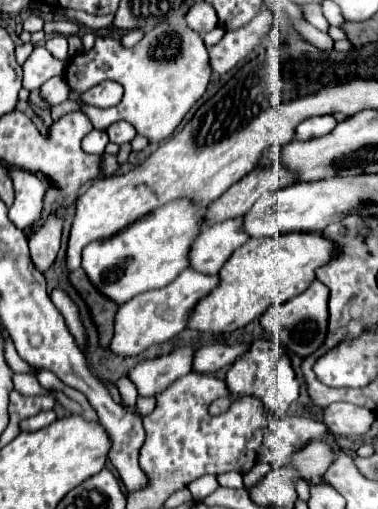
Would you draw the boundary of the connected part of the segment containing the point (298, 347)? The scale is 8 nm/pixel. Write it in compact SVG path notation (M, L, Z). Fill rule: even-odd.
M318 279L312 281L312 285L302 295L290 299L288 303L272 305L260 317L262 327L268 333L272 333L278 339L278 343L282 343L286 349L294 351L300 357L308 357L324 343L326 321L328 321L328 289Z

